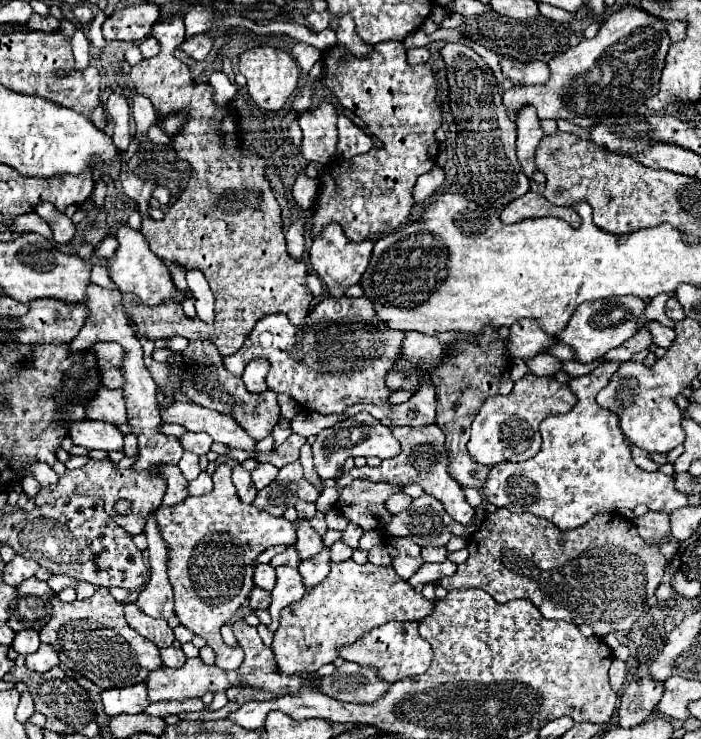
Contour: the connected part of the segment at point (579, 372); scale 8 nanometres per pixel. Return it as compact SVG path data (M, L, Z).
M602 357L594 360L593 363L590 364L579 364L575 361L563 362L562 370L566 373L569 373L571 376L582 376L591 373L595 368L597 368L600 364L602 364Z

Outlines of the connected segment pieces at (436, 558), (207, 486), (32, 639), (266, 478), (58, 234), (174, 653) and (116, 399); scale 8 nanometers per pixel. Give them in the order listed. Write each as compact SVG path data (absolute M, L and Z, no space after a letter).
M421 548L421 556L425 562L443 562L447 558L447 550L445 548Z
M201 472L197 480L189 482L189 492L191 492L191 496L203 496L203 494L211 492L211 488L213 488L213 482L211 482L211 476L209 476L207 472Z
M21 630L21 632L17 632L11 646L13 646L19 654L23 654L23 656L27 656L27 654L31 654L31 652L37 652L39 646L41 646L37 630Z
M259 464L259 466L251 472L251 478L253 478L255 488L261 490L261 488L265 488L267 484L271 484L271 482L275 480L277 472L279 472L279 470L277 470L275 466L271 466L271 464Z
M39 202L39 206L35 208L35 212L51 226L51 230L53 230L53 240L55 240L57 244L67 244L67 242L73 240L73 236L75 236L75 226L73 226L73 222L71 222L63 212L59 212L53 204L49 204L49 202Z
M173 646L161 648L159 654L161 654L161 660L163 660L163 666L167 666L167 668L181 668L185 664L183 650L177 650Z
M101 388L97 392L97 398L93 398L93 402L89 402L89 410L87 410L87 418L89 420L101 420L101 422L111 422L115 426L125 424L125 398L123 398L123 390L109 390L109 388Z

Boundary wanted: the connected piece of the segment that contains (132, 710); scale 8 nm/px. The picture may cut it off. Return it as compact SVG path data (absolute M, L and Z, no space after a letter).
M135 684L129 688L113 688L113 690L103 690L101 692L101 702L103 702L103 712L107 716L117 716L117 714L139 714L147 708L147 688L145 684Z

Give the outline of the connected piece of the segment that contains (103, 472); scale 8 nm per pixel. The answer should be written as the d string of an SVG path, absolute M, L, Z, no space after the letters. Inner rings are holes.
M109 458L99 460L99 462L89 460L85 466L81 466L77 470L65 472L59 478L59 482L49 488L49 492L45 496L35 496L35 504L37 506L49 504L49 502L53 502L53 498L69 496L69 494L101 496L101 498L105 498L105 510L107 510L107 514L111 514L131 536L135 536L135 534L143 532L149 514L155 512L161 506L163 494L167 490L167 480L163 476L159 476L157 470L159 470L159 466L151 466L149 470L119 470ZM119 498L131 502L131 510L127 514L123 514L123 516L115 512L115 504L117 504Z

